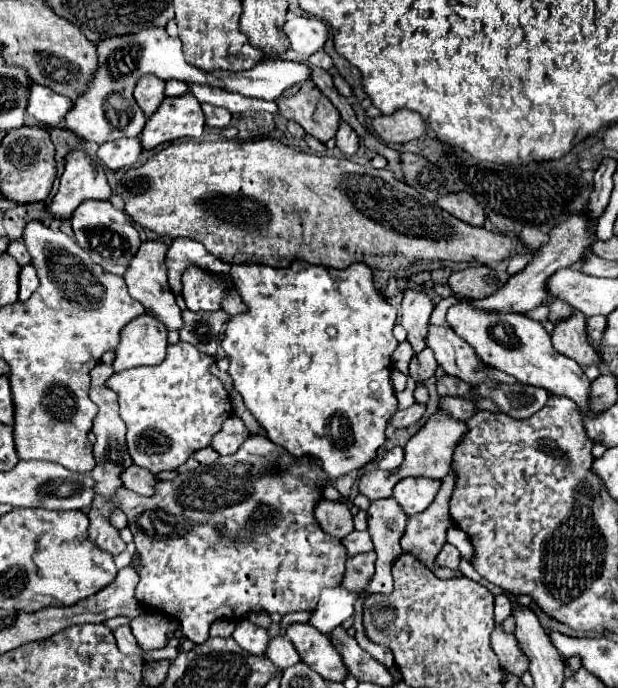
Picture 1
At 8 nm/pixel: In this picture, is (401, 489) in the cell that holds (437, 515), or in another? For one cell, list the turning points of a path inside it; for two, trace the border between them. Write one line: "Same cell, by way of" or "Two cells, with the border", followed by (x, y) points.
Two cells, with the border (408, 517), (425, 512), (426, 508), (430, 507), (440, 489), (441, 481)

